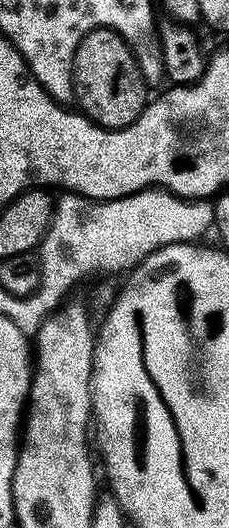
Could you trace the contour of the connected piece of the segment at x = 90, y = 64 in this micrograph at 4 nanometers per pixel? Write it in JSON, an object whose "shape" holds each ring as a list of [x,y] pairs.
{"shape":[[[97,27],[87,33],[83,41],[79,41],[73,58],[73,99],[76,106],[100,127],[120,129],[135,122],[145,110],[145,83],[147,76],[142,73],[141,66],[137,63],[134,48],[126,45],[125,38],[118,31],[112,31],[109,27]]]}

